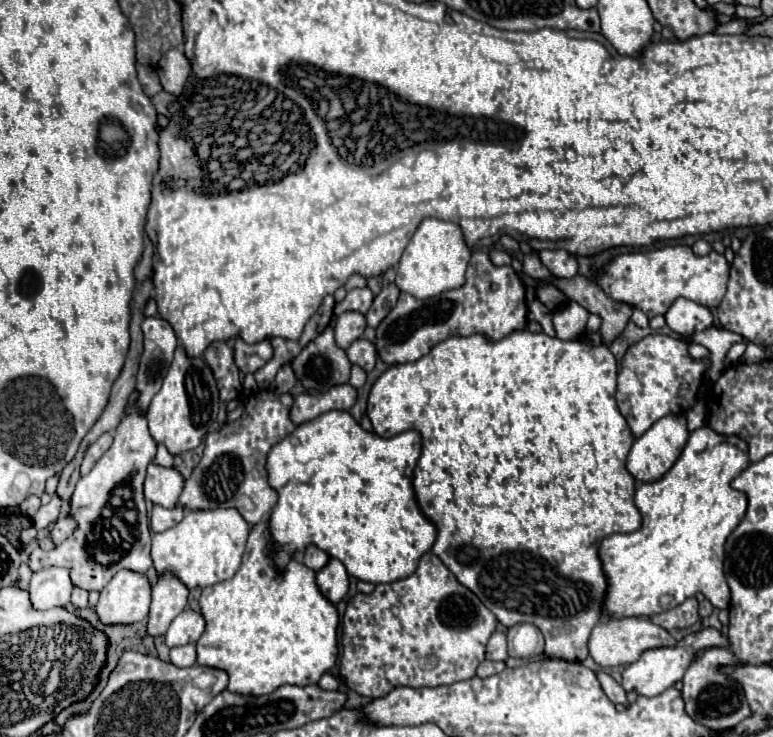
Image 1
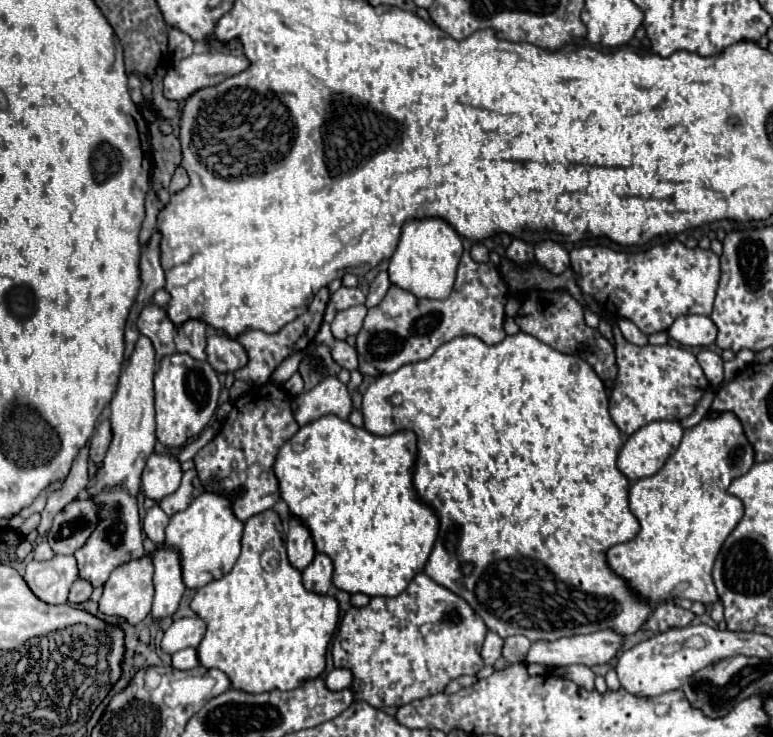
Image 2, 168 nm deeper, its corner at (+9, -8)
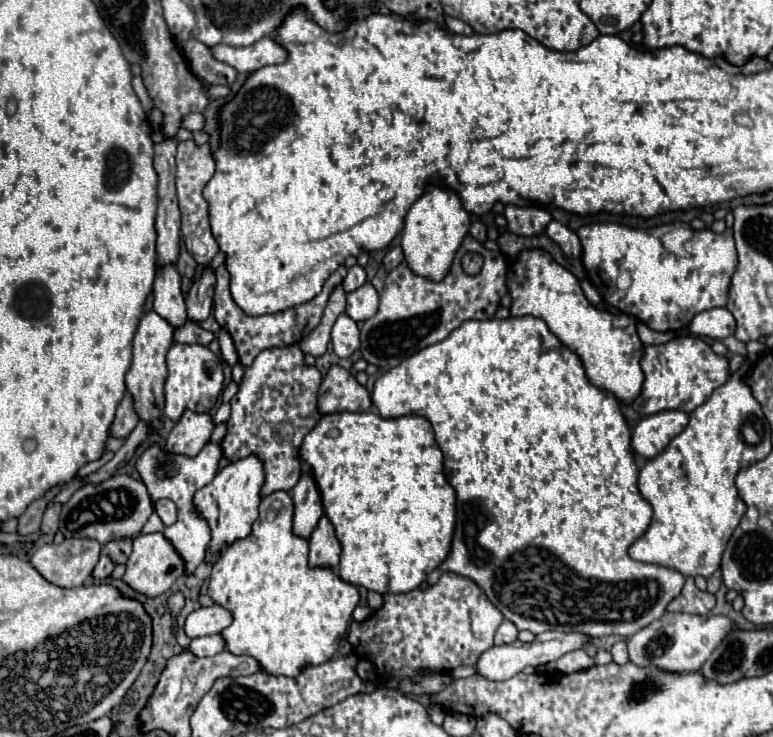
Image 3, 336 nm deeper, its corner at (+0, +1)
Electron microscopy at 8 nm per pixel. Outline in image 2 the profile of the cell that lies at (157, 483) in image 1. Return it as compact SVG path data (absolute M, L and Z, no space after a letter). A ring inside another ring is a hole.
M153 452L143 470L143 494L161 500L167 494L173 494L179 488L183 470L175 454L157 454Z

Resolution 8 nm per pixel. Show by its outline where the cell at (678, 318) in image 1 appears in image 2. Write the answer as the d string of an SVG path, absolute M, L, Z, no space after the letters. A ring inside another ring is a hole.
M679 316L667 332L683 346L711 346L717 338L717 328L709 316Z

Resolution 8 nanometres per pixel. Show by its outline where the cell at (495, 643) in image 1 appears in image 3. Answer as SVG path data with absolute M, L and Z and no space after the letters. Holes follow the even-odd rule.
M502 621L500 623L500 627L498 627L498 631L496 631L496 639L494 639L494 643L496 645L504 645L504 643L512 643L512 641L516 641L516 637L518 637L518 629L516 629L516 625L512 623L512 621Z

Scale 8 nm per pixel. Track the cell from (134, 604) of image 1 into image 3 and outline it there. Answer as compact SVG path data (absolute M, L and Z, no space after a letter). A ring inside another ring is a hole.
M150 533L150 535L138 535L134 539L134 551L126 561L126 573L122 581L136 593L142 593L146 597L158 597L166 593L172 587L172 583L182 575L184 575L184 561L176 555L172 545L164 539L162 533Z

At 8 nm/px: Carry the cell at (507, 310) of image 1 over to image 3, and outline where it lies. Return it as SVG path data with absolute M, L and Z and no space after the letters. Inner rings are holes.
M472 237L464 239L460 251L454 257L448 277L440 283L418 277L408 269L406 263L400 263L386 277L386 287L380 293L378 313L362 323L360 329L362 357L368 363L388 371L398 363L402 363L404 359L412 357L414 353L444 341L464 321L492 319L500 307L502 297L508 293L506 275L508 275L506 257L498 251L488 251L482 243L474 241ZM468 251L480 251L484 257L484 265L478 275L468 275L462 269L460 261Z

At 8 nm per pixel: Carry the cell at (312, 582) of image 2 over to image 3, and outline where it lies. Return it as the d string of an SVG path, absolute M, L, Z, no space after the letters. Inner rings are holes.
M322 515L318 527L310 537L310 565L336 569L340 561L340 543L334 535L334 527L326 515Z

